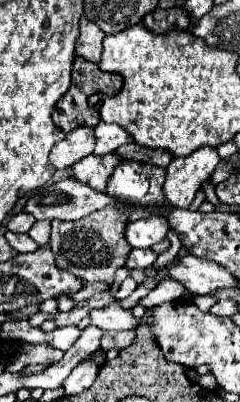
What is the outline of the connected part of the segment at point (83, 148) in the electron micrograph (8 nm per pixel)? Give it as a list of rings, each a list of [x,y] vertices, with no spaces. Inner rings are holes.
[[[77,128],[73,132],[69,132],[61,142],[57,142],[49,154],[49,162],[59,168],[65,170],[71,164],[75,164],[77,160],[89,156],[95,148],[95,136],[93,136],[93,128]]]

